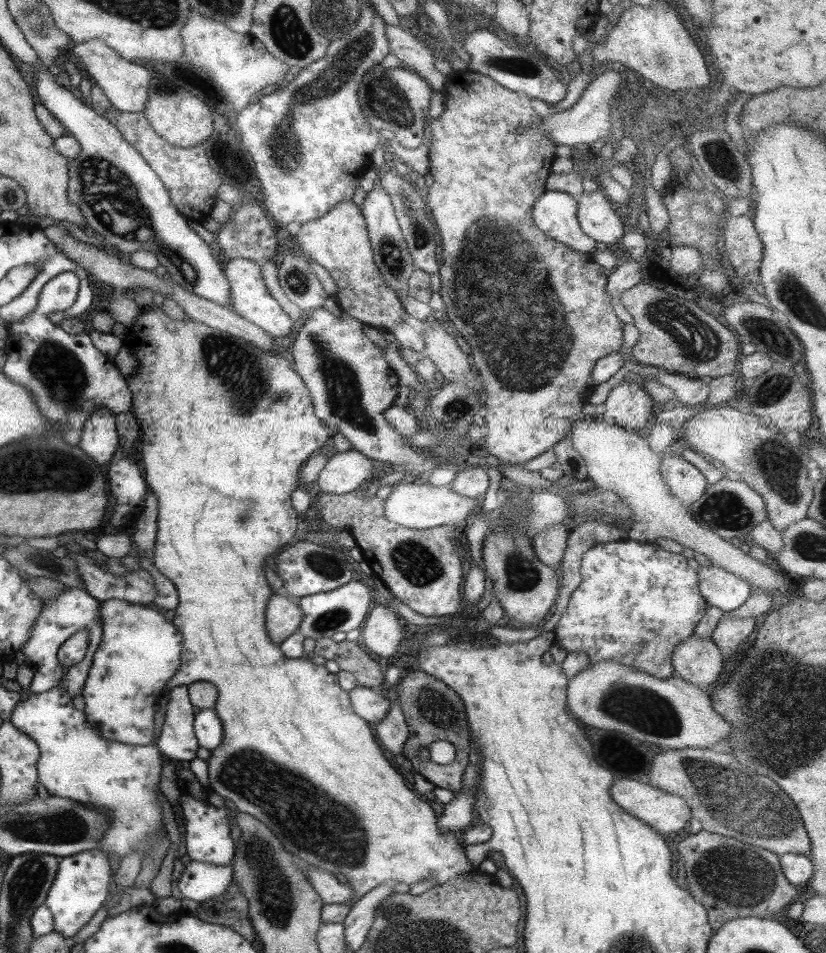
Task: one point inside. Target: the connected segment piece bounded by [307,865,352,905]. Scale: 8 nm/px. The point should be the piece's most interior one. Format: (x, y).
(329, 890)

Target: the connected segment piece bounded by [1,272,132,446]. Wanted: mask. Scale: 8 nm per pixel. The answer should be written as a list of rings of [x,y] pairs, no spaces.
[[[63,272],[48,280],[43,285],[37,304],[30,314],[19,322],[7,324],[7,344],[9,346],[6,348],[7,360],[1,368],[1,372],[9,380],[13,380],[15,384],[29,390],[39,414],[45,420],[55,422],[59,426],[59,432],[65,432],[61,436],[69,446],[79,444],[79,436],[82,435],[84,422],[97,407],[103,407],[115,417],[132,409],[132,395],[128,390],[125,378],[119,374],[111,360],[108,360],[92,346],[89,336],[85,334],[72,336],[65,333],[59,325],[53,324],[47,319],[47,316],[53,312],[67,310],[75,302],[77,293],[78,279],[71,272]]]

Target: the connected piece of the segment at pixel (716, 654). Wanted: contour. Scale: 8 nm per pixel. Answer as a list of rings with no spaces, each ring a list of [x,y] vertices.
[[[688,636],[672,652],[674,676],[703,690],[714,685],[721,674],[725,654],[709,638]]]

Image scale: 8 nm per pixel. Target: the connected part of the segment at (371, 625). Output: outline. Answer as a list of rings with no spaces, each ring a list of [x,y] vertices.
[[[376,605],[359,627],[360,645],[369,653],[387,658],[396,651],[403,623],[389,605]]]

